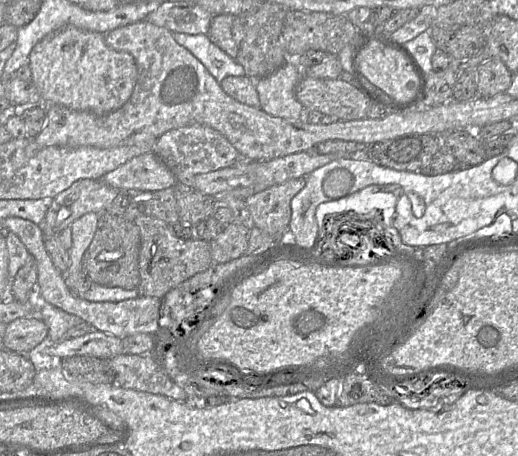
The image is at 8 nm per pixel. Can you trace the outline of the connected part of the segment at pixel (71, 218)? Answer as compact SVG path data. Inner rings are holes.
M82 179L75 182L52 199L40 225L43 237L59 237L82 215L104 212L119 192L102 180Z

